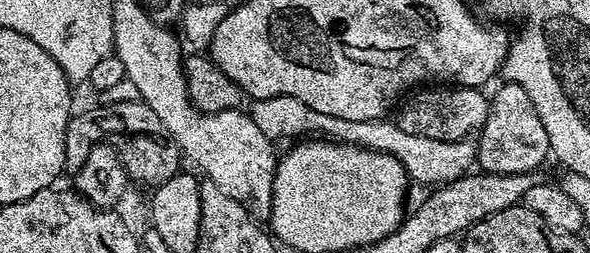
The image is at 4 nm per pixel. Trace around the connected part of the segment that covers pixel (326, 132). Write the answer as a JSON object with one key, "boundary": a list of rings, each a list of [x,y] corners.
{"boundary":[[[275,96],[265,100],[252,100],[250,115],[254,126],[266,134],[274,142],[291,141],[293,138],[308,138],[319,134],[336,142],[356,144],[360,148],[369,148],[375,152],[388,152],[402,162],[409,181],[420,184],[439,186],[449,184],[458,178],[469,175],[476,164],[476,140],[469,138],[458,142],[442,142],[438,138],[418,138],[414,134],[406,134],[399,123],[388,124],[387,119],[367,120],[366,122],[350,122],[350,118],[334,118],[330,114],[318,114],[318,110],[310,110],[306,102],[298,102],[298,98]]]}

